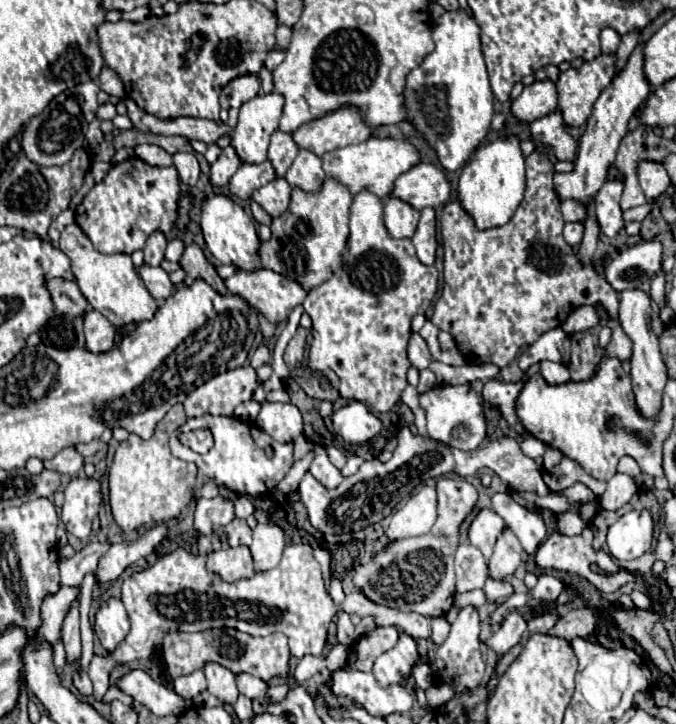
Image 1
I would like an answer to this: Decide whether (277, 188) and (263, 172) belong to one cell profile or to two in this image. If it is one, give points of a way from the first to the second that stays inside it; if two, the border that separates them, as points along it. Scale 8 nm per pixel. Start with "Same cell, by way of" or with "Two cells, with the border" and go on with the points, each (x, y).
Two cells, with the border (251, 200), (252, 193), (256, 189), (269, 183), (276, 177)

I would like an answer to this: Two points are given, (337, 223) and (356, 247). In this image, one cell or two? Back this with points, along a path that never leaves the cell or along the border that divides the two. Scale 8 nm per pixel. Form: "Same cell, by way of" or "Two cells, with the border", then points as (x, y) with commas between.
Two cells, with the border (309, 290), (315, 289), (328, 281), (328, 279), (331, 279), (332, 275), (341, 267), (342, 255), (349, 237), (349, 210), (353, 196)

